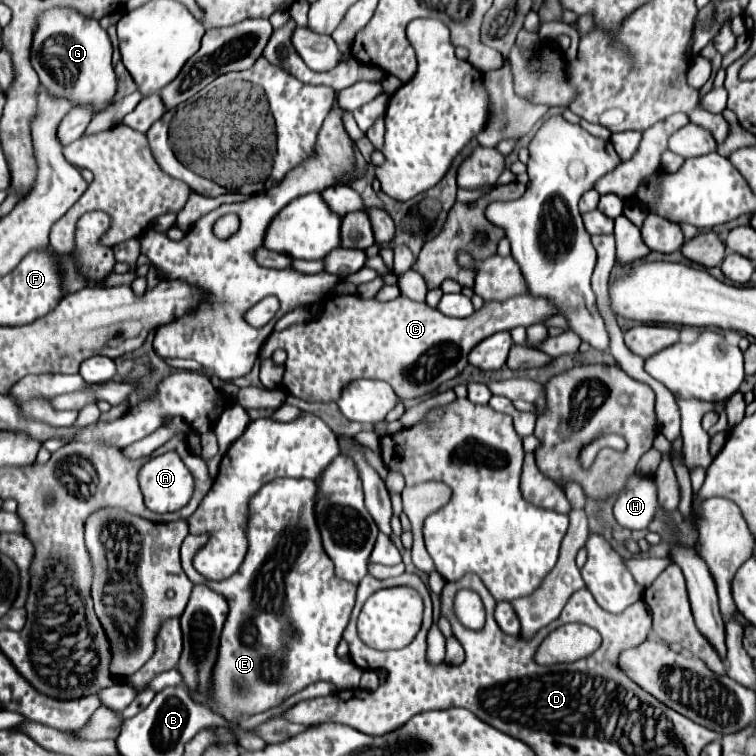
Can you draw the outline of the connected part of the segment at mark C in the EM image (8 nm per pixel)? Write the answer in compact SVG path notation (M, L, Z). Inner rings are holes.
M331 293L323 299L323 313L319 319L305 325L293 325L283 331L273 331L263 343L259 357L269 359L277 349L283 349L287 353L283 387L291 395L305 401L337 401L339 391L353 379L381 379L393 387L401 401L407 401L433 393L441 383L457 377L467 367L467 355L471 349L493 333L511 331L515 327L531 327L535 323L547 321L553 315L561 315L559 307L549 299L537 297L533 293L517 295L509 301L489 301L467 319L447 317L439 309L431 309L425 303L417 305L403 295L383 303L377 299L363 299L359 295Z

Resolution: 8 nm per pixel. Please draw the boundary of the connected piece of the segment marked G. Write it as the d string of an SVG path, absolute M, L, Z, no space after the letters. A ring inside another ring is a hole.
M53 7L37 15L31 45L31 65L37 71L41 85L45 85L49 93L69 97L75 105L91 103L95 111L107 107L117 89L107 31L97 19L83 15L75 7Z

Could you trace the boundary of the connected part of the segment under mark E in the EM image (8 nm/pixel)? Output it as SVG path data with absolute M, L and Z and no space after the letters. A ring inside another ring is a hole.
M275 479L271 483L267 483L261 491L257 491L253 495L253 499L249 501L249 511L247 511L247 539L249 539L249 551L245 555L245 561L243 565L239 567L239 571L225 579L225 581L209 581L205 577L201 577L195 569L193 569L193 555L195 551L207 543L209 535L203 533L203 535L187 535L183 545L181 545L181 565L183 565L183 571L185 575L191 579L193 585L207 585L209 589L213 589L215 593L221 593L227 603L229 603L229 615L227 615L227 621L225 621L225 627L223 627L223 633L221 633L221 649L219 649L219 661L217 661L217 673L213 673L213 701L207 703L211 705L213 711L221 713L225 719L233 721L233 719L239 719L239 717L249 717L249 715L255 715L255 713L261 713L261 711L267 711L269 707L275 707L275 705L281 705L287 697L291 697L293 693L305 689L307 685L311 683L317 683L317 681L329 681L333 683L337 689L357 689L359 687L359 677L363 673L363 669L359 669L355 663L351 661L343 661L335 655L335 649L341 641L341 635L347 627L347 621L349 621L349 615L351 615L351 609L355 605L355 595L357 595L357 585L355 583L349 583L345 579L339 579L335 575L335 565L333 561L329 559L329 555L325 553L323 549L323 541L321 541L321 533L319 533L319 527L317 527L317 515L315 515L315 503L317 503L317 495L319 495L319 485L317 481L311 481L311 479Z

